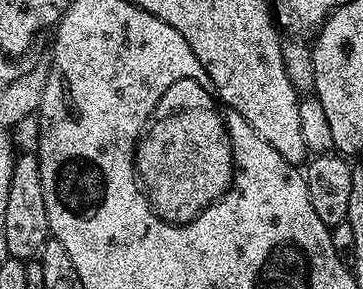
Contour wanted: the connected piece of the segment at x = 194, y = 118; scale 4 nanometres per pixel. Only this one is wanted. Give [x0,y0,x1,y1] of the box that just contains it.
[136,79,233,225]

